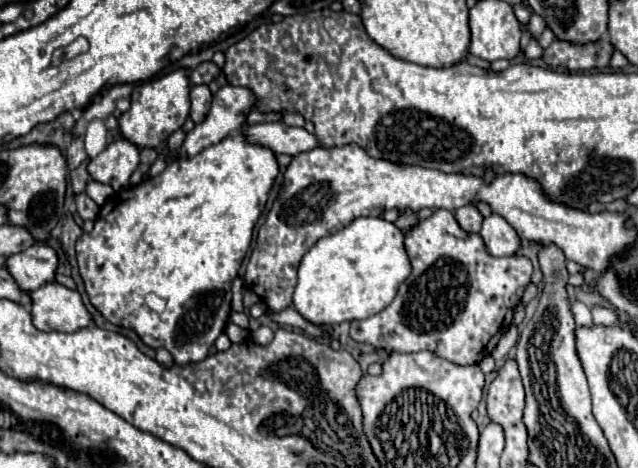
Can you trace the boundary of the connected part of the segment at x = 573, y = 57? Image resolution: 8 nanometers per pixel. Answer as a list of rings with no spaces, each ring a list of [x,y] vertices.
[[[554,39],[550,47],[544,49],[542,59],[548,67],[560,67],[576,73],[608,67],[612,53],[614,47],[610,39],[598,39],[592,43],[568,43]]]

